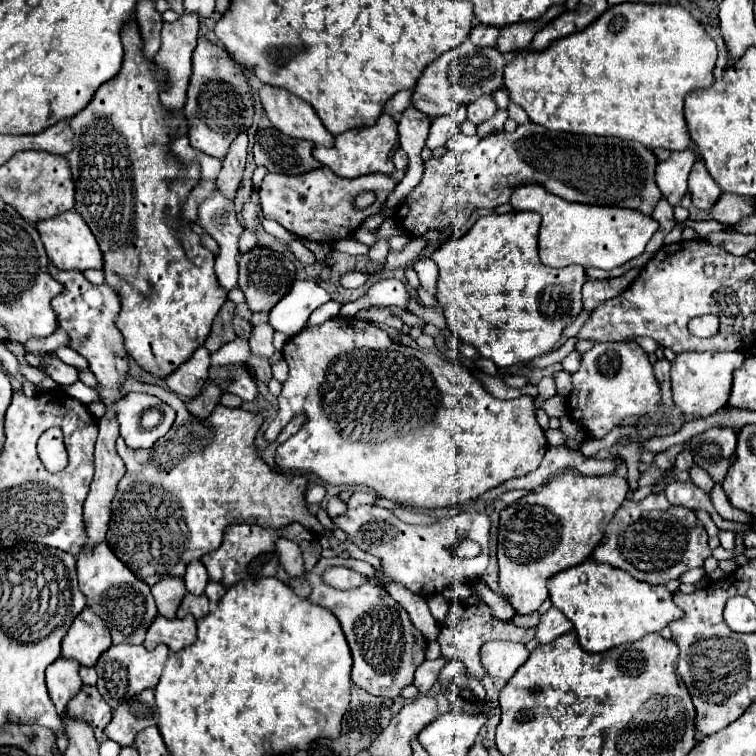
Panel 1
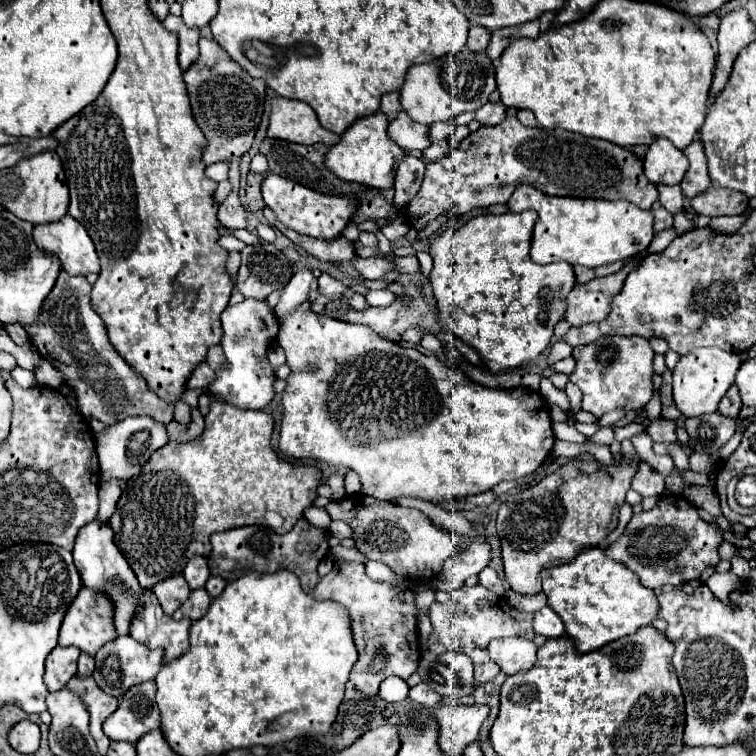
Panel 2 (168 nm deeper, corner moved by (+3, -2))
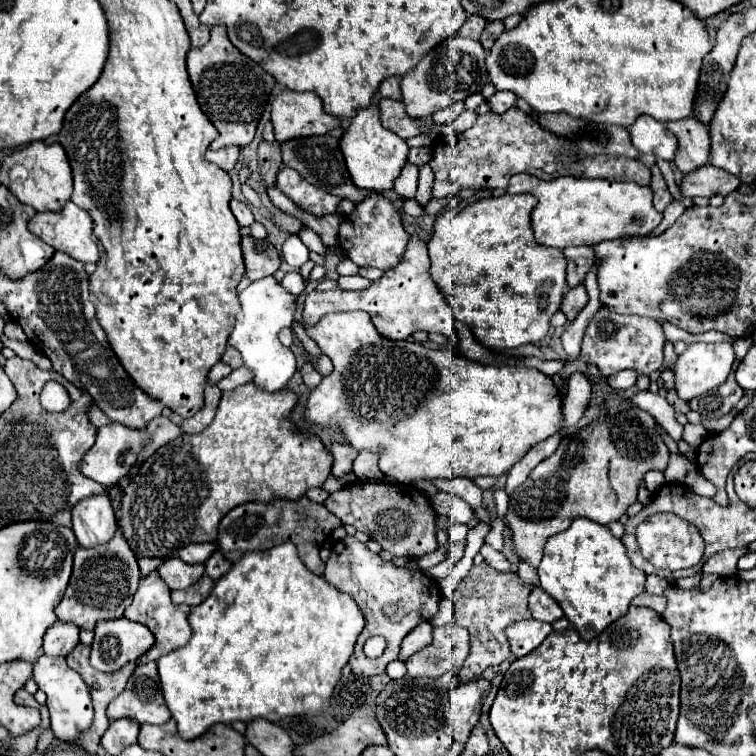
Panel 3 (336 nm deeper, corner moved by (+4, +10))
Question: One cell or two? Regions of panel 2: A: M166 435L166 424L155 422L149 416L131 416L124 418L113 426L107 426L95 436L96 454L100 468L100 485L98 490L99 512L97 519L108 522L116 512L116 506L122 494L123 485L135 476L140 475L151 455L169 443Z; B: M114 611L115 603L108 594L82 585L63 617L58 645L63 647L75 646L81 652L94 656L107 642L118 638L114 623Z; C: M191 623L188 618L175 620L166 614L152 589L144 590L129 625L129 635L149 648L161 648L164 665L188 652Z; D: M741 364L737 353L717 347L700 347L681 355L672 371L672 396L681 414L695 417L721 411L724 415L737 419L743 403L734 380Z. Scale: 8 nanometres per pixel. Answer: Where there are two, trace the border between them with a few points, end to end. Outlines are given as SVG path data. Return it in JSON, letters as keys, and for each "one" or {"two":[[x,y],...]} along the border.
{"A":{"two":[[100,481],[118,480],[123,484]]},"B":"one","C":"one","D":{"two":[[733,382],[718,401],[718,410]]}}

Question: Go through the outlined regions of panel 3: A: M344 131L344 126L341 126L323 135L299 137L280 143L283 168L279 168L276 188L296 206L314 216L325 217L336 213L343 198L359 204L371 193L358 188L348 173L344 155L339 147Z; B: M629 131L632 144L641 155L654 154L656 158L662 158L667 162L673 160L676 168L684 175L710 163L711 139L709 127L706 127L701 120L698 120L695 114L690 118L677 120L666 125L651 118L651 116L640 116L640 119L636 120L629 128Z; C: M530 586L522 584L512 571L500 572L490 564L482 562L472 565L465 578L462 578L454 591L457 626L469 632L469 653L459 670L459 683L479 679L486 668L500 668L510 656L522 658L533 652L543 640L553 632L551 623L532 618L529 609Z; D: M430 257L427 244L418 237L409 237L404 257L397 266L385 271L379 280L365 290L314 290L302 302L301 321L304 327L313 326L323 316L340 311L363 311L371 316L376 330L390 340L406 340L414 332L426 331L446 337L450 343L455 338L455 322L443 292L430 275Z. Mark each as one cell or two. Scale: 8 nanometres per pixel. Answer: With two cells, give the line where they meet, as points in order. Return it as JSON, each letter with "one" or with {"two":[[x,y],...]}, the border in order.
{"A":{"two":[[283,166],[292,167],[309,183],[342,198]]},"B":{"two":[[664,125],[677,140],[677,148],[673,160]]},"C":{"two":[[531,618],[510,623],[503,630],[511,655]]},"D":"one"}

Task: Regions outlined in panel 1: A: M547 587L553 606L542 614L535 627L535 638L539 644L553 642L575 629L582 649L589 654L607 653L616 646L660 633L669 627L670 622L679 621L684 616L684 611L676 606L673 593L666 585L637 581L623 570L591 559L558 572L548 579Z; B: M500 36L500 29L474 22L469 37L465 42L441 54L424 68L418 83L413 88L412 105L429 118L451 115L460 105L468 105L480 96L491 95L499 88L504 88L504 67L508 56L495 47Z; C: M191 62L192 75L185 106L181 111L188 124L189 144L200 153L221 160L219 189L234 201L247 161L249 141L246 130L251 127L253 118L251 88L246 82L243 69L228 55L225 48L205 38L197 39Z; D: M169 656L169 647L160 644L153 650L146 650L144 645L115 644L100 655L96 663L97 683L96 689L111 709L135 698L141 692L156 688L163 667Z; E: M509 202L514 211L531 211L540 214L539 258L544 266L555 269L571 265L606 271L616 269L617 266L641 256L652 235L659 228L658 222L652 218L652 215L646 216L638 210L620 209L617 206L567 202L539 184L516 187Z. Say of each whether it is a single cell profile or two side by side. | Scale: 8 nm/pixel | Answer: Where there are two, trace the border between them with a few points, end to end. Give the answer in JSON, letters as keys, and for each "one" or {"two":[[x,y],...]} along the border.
{"A":{"two":[[553,606],[563,614],[574,628]]},"B":{"two":[[469,37],[476,45],[494,47]]},"C":{"two":[[245,131],[241,131],[229,144],[222,160]]},"D":"one","E":"one"}

